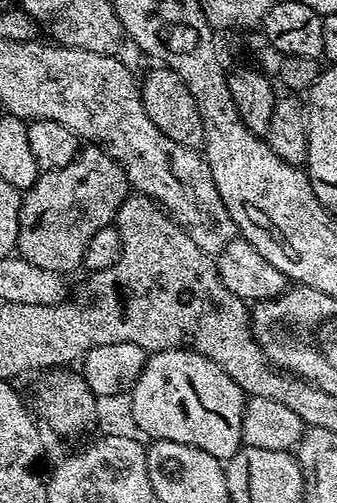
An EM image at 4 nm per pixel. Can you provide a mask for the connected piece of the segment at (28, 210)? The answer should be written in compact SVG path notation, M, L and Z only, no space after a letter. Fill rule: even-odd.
M84 147L69 166L43 172L35 185L26 189L19 206L18 255L33 266L56 274L78 269L93 234L114 221L128 195L123 165L102 147Z

